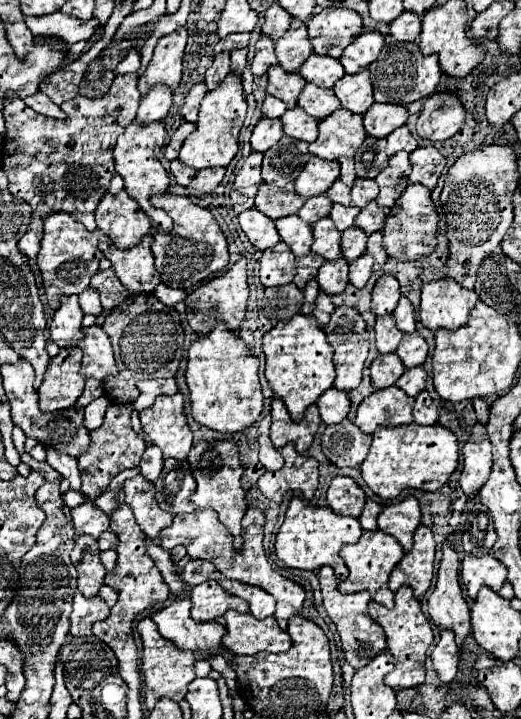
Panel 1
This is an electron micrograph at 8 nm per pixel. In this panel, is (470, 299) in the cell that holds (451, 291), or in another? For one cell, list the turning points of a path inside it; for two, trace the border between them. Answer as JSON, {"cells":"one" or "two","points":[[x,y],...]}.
{"cells":"one","points":[[463,296]]}

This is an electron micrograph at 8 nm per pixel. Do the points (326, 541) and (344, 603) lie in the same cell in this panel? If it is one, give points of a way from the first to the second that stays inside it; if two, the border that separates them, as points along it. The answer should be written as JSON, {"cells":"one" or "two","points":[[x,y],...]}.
{"cells":"two","points":[[317,572],[318,569],[322,568],[323,566],[331,566],[331,568],[333,568],[334,570],[335,576],[338,577],[339,580]]}

